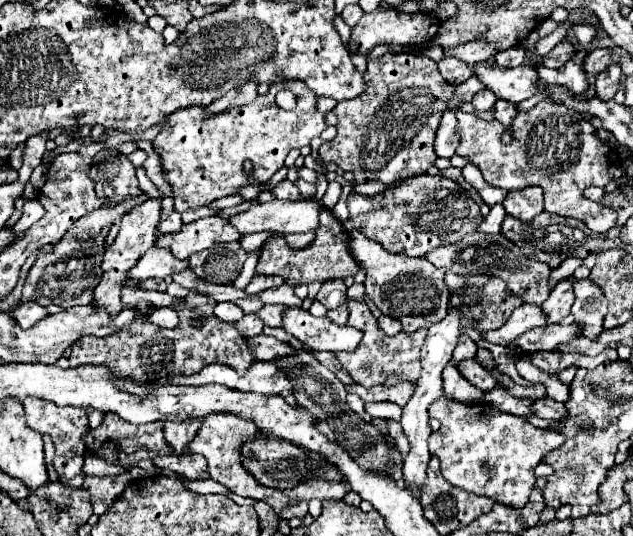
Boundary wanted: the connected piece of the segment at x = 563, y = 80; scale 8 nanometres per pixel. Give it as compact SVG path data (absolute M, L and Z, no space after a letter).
M579 52L573 60L569 60L561 70L551 70L547 66L539 66L539 78L537 78L537 84L541 88L545 86L563 86L567 90L573 90L573 94L581 94L587 90L587 74L583 70L583 58L585 58L587 52Z

